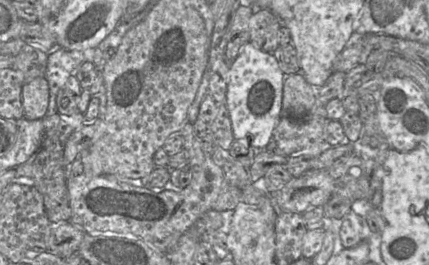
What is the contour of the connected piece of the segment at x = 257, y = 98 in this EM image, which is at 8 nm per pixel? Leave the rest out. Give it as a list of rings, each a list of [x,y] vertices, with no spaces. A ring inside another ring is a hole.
[[[252,41],[246,43],[229,66],[225,104],[228,108],[234,138],[248,138],[256,150],[265,149],[272,140],[273,130],[283,113],[283,83],[281,71],[273,53],[258,48]]]

